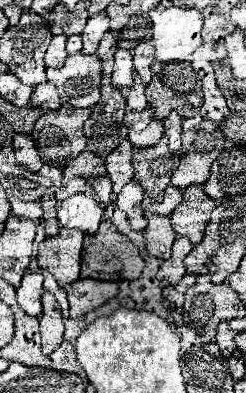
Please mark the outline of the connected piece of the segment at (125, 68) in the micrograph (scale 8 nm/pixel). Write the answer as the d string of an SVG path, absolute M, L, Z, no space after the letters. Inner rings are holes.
M118 49L114 55L114 71L112 71L112 85L122 89L132 85L132 55L126 49Z

